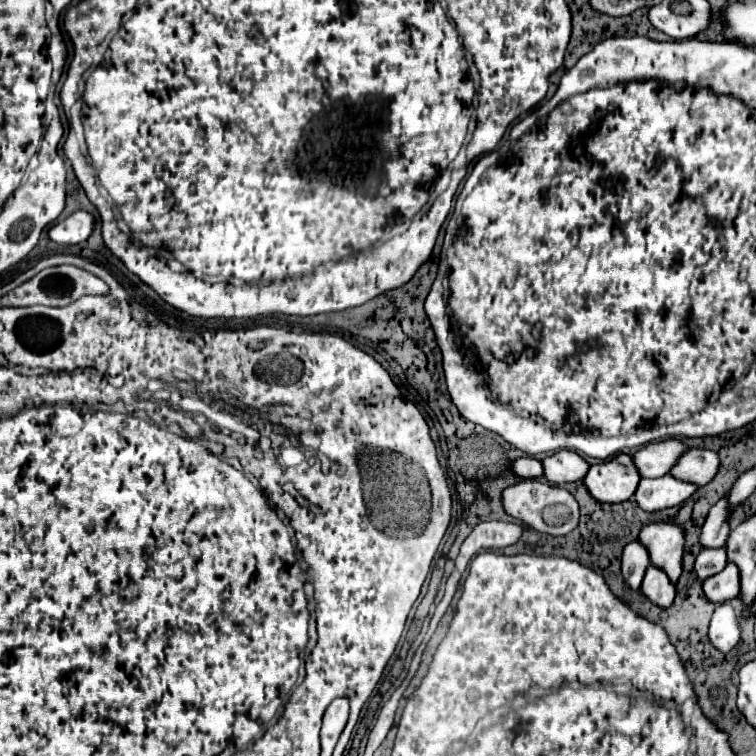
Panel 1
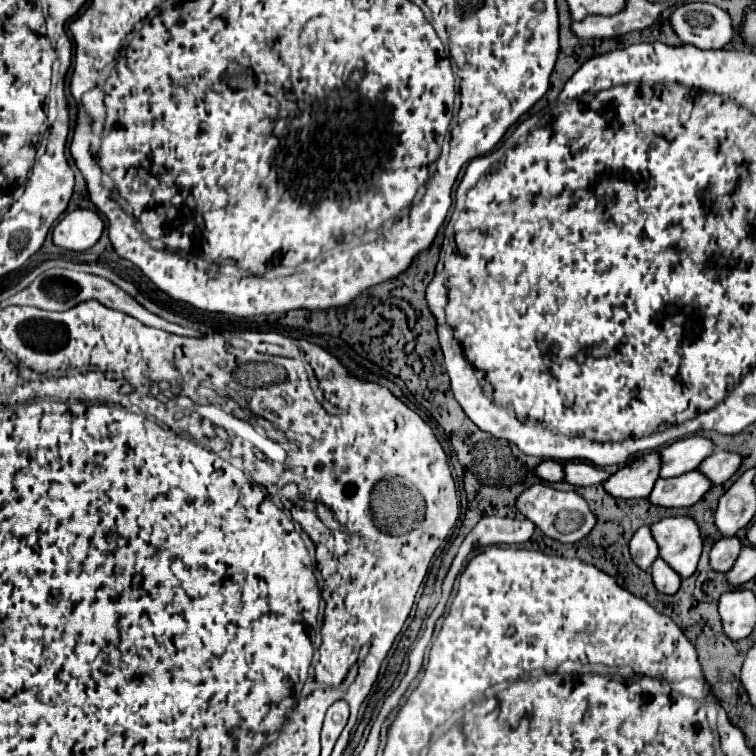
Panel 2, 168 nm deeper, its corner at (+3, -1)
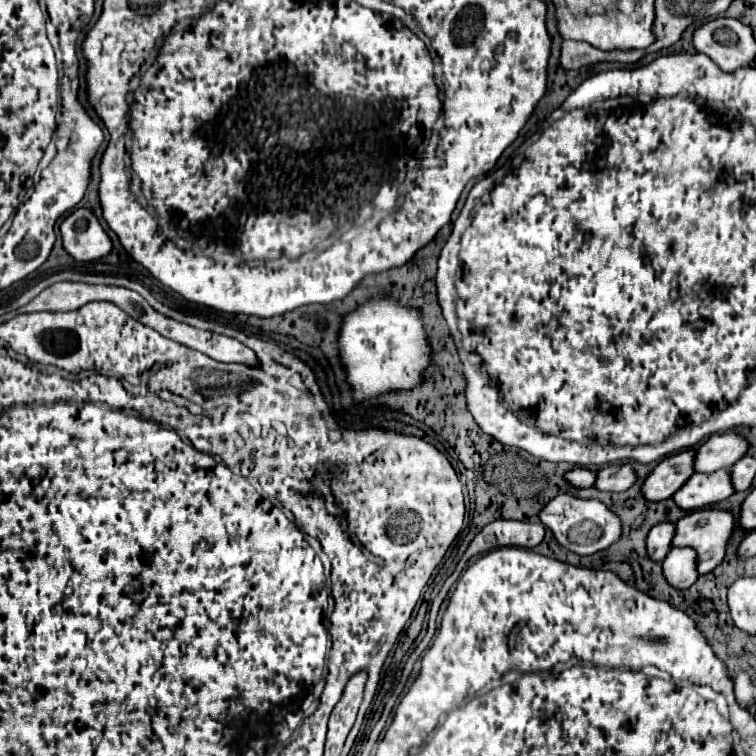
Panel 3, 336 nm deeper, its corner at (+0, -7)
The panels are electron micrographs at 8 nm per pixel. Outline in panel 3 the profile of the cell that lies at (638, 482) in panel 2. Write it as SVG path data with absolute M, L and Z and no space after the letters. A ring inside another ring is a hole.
M684 450L658 462L642 484L642 496L648 502L660 502L670 498L694 474L692 462L694 450Z

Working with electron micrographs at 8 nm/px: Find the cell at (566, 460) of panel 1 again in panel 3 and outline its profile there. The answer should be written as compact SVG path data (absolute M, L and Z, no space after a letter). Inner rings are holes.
M610 464L598 468L596 472L598 472L598 482L594 482L594 488L606 492L624 492L636 480L634 468L628 464Z

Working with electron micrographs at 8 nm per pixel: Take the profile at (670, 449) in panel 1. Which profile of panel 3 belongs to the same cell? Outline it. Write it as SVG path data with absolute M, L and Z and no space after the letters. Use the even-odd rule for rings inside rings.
M732 432L712 434L694 454L694 472L716 472L728 470L748 450L748 442Z

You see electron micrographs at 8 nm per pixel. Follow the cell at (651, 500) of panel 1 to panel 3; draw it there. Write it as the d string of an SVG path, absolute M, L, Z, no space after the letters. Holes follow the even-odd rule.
M716 470L714 474L692 474L692 478L688 478L684 486L674 492L672 500L678 508L690 512L716 504L732 492L734 488L730 484L728 470Z

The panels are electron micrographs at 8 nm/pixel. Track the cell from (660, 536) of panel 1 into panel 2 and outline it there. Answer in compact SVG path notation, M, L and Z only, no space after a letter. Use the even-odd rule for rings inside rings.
M673 516L655 522L651 532L659 544L659 556L675 568L681 578L689 578L697 570L703 552L699 524L691 516Z

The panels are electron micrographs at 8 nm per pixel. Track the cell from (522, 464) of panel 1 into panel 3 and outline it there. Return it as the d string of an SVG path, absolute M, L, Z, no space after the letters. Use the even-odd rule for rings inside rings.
M574 468L574 470L568 470L564 474L564 480L570 482L572 486L576 486L576 488L588 488L588 486L592 486L594 478L596 478L596 474L592 470L586 470L586 468Z

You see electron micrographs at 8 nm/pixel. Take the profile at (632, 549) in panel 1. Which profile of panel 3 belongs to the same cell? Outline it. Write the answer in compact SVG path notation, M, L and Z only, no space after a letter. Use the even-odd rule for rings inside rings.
M662 522L662 524L656 524L648 538L646 538L646 548L648 548L648 556L654 560L654 562L662 562L670 550L670 540L674 536L674 524L670 522Z

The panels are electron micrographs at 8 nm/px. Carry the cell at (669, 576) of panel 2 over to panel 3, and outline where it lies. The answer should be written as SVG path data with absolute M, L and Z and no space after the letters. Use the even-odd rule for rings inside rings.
M672 548L662 562L662 572L670 586L678 590L690 588L698 578L696 552L692 548Z

